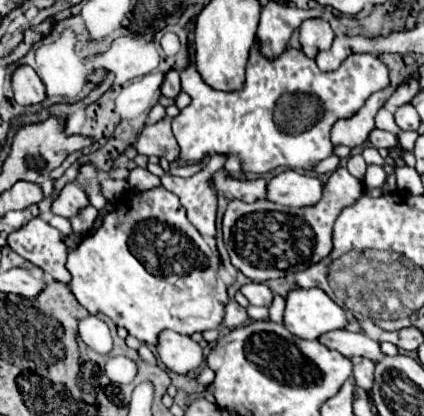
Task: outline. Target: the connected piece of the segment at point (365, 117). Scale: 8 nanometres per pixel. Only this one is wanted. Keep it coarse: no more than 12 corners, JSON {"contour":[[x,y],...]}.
{"contour":[[388,86],[332,128],[334,146],[356,148],[374,130],[374,116],[394,94]]}

